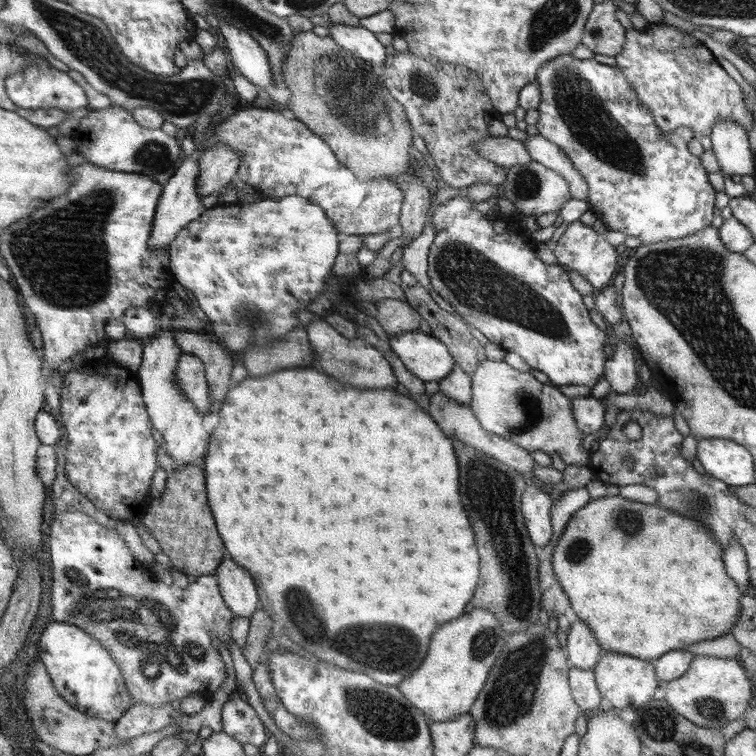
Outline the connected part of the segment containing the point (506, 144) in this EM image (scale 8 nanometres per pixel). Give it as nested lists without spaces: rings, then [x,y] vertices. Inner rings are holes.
[[[490,136],[477,145],[477,151],[482,157],[503,167],[511,167],[516,164],[524,166],[533,161],[525,142],[514,140],[514,138]]]

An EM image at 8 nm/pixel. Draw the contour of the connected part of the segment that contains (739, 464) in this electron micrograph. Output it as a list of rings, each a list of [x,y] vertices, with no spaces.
[[[697,438],[696,464],[730,487],[755,484],[753,456],[733,440]]]

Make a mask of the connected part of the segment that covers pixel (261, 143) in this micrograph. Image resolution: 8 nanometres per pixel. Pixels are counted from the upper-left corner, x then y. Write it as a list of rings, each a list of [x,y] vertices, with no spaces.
[[[266,108],[238,109],[224,122],[212,130],[212,139],[218,144],[230,146],[240,151],[240,166],[236,172],[236,180],[240,184],[250,184],[265,198],[279,199],[289,196],[301,196],[317,203],[326,211],[334,226],[342,236],[356,234],[382,234],[384,232],[397,232],[401,224],[401,209],[404,207],[405,191],[398,187],[398,180],[378,177],[372,181],[362,182],[357,174],[342,163],[334,154],[333,149],[314,131],[310,131],[306,123],[297,119],[288,112],[278,112]]]

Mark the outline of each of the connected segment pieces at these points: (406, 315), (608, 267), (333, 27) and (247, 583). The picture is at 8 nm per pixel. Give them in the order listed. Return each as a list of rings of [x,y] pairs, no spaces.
[[[384,298],[376,303],[376,320],[387,334],[402,334],[420,330],[420,314],[405,300]]]
[[[581,221],[573,222],[559,238],[553,251],[558,265],[574,270],[576,274],[584,277],[596,291],[610,286],[610,280],[616,272],[618,254],[605,236],[593,230],[591,226]]]
[[[328,21],[329,36],[343,49],[350,51],[357,58],[368,62],[373,68],[382,70],[390,56],[382,42],[378,41],[373,31],[365,27],[345,26]]]
[[[228,551],[220,561],[216,574],[220,591],[234,616],[250,618],[261,604],[260,592],[249,570],[232,560]]]

